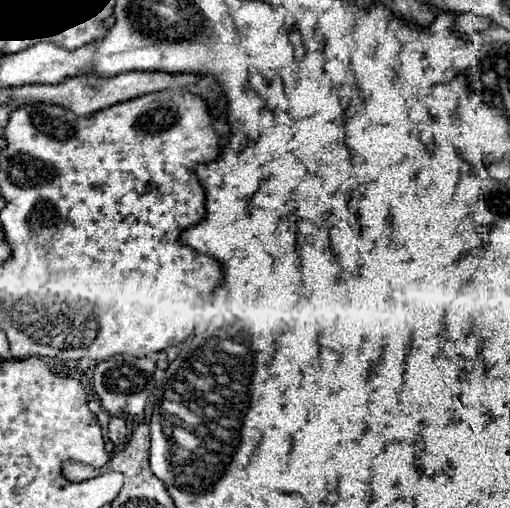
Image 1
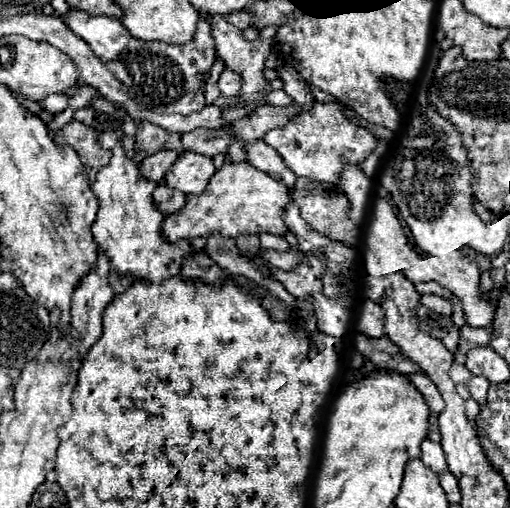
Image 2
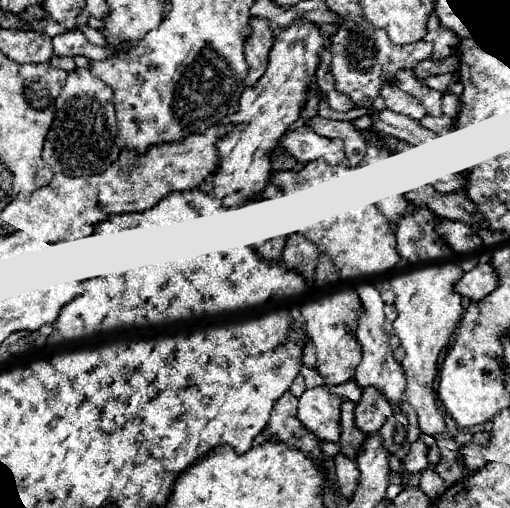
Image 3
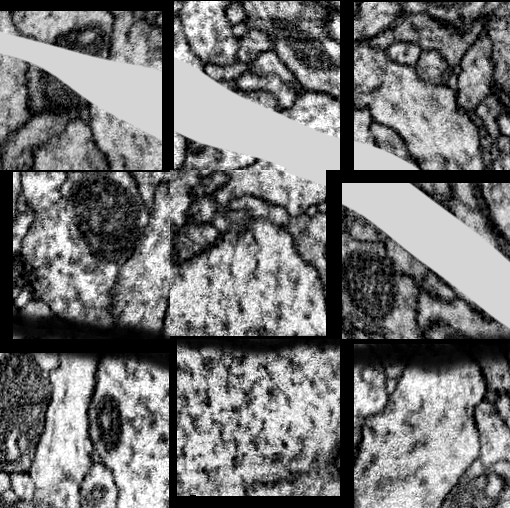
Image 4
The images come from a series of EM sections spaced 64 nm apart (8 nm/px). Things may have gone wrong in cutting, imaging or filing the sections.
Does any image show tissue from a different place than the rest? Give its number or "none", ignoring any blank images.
1

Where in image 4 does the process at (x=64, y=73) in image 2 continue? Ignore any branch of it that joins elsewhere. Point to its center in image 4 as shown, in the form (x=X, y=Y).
(x=73, y=44)

